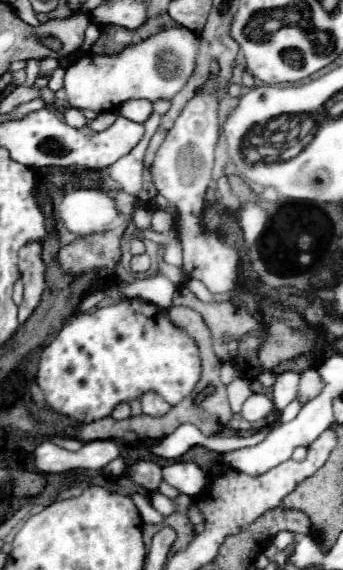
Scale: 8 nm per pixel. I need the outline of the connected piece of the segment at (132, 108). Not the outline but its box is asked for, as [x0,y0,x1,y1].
[118,100,152,122]

